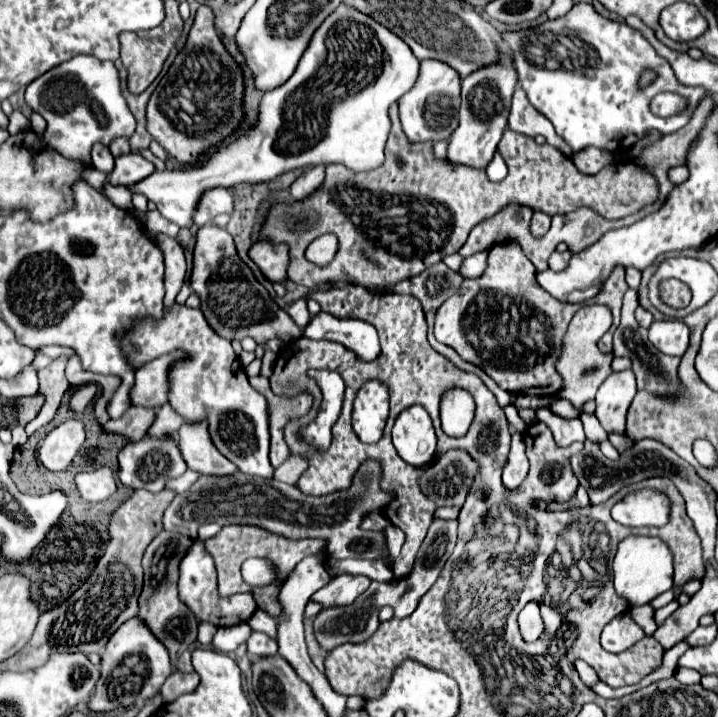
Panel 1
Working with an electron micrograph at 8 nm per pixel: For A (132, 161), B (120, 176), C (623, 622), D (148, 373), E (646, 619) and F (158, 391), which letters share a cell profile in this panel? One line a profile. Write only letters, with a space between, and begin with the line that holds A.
A B
C
D F
E

